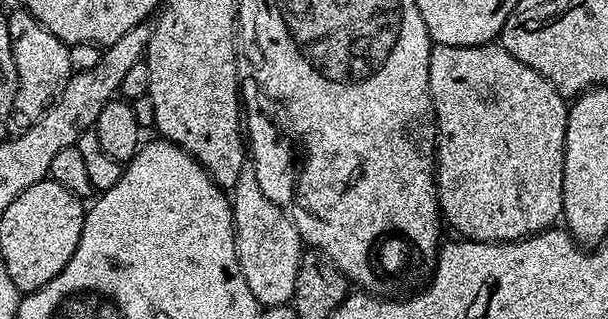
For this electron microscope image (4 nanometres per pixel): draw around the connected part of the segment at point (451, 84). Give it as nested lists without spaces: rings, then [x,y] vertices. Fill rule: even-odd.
[[[501,44],[484,45],[434,45],[430,50],[428,63],[430,98],[434,104],[434,126],[438,129],[436,138],[436,184],[438,187],[438,208],[445,224],[455,229],[459,238],[467,241],[520,241],[533,233],[542,233],[562,217],[562,180],[564,179],[564,151],[566,150],[566,118],[568,105],[562,94],[548,83],[532,67],[520,63]]]

